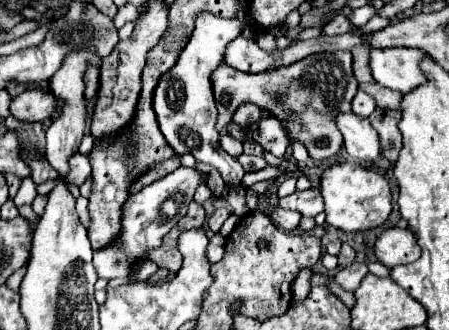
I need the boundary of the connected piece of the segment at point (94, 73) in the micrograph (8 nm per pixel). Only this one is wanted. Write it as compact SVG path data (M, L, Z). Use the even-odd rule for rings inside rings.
M88 66L88 72L84 76L84 82L86 84L86 98L95 98L99 89L99 68Z

